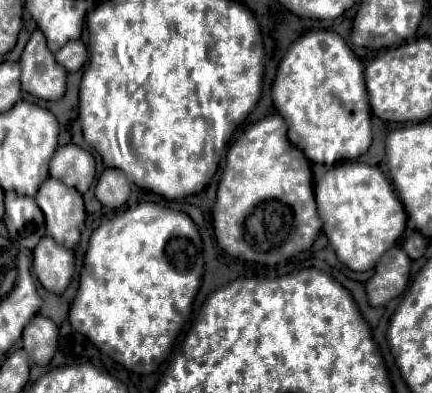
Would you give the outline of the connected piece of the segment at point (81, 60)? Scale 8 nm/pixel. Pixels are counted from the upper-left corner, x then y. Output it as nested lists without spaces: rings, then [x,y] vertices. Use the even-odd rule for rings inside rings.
[[[69,41],[63,49],[55,53],[55,59],[67,69],[67,71],[79,71],[87,61],[87,49],[83,41]]]

